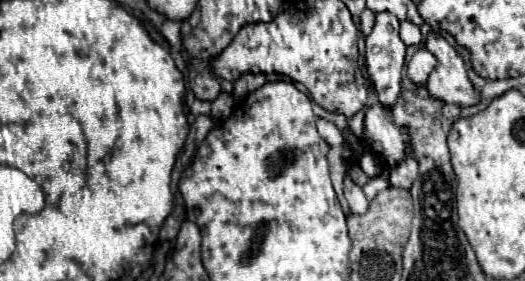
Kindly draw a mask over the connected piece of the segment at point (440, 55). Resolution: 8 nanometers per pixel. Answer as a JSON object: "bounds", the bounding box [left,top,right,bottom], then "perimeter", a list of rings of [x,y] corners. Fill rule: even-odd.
{"bounds":[425,34,479,106],"perimeter":[[[429,34],[425,48],[439,62],[427,80],[429,96],[457,106],[479,104],[479,90],[471,84],[461,54],[443,36],[437,34]]]}

